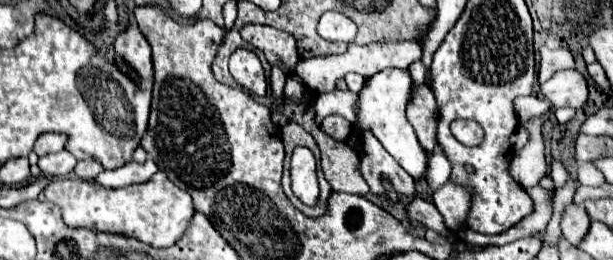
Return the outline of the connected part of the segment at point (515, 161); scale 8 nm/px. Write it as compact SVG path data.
M548 116L536 118L524 124L524 128L530 132L530 142L522 150L514 152L510 160L510 174L522 188L530 188L538 184L542 176L546 176L548 172L548 166L544 160L544 142L540 136L540 128L544 120L548 120Z

